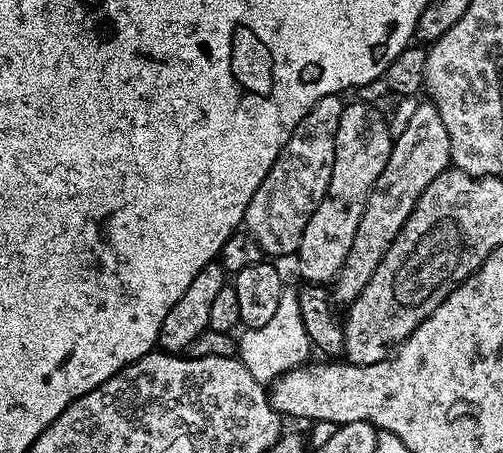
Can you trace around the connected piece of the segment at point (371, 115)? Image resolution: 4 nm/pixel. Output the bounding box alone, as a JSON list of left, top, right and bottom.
[297,102,392,285]

